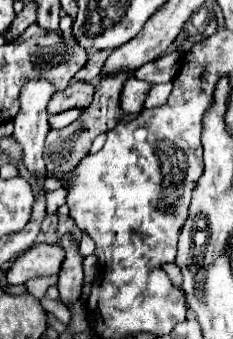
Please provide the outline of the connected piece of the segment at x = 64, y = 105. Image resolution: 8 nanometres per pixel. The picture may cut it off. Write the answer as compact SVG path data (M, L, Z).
M72 82L66 90L56 92L48 102L48 112L58 114L68 108L84 108L94 98L94 86L90 82Z

